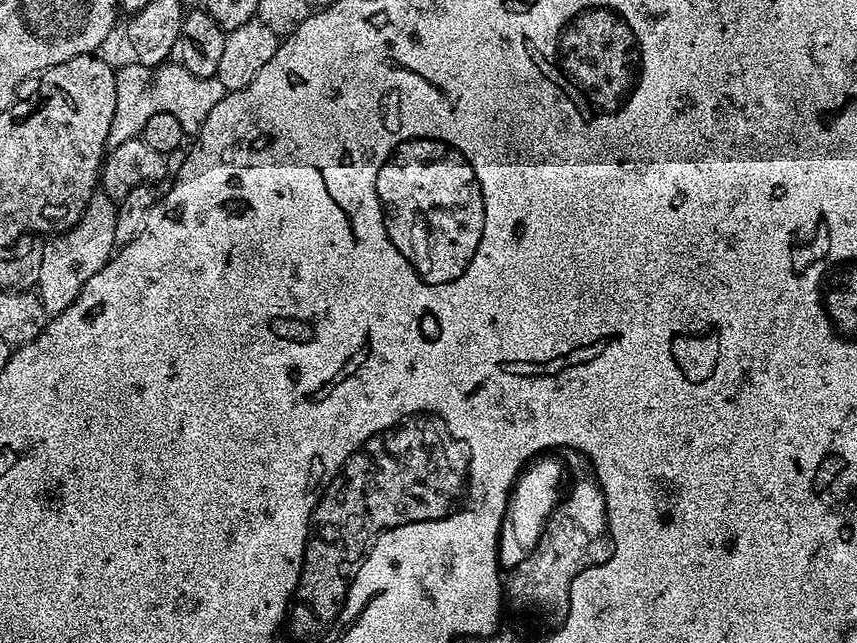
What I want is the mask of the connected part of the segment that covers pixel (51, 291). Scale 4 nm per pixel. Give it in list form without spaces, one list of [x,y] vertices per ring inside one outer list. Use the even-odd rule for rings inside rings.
[[[102,190],[95,192],[78,222],[66,232],[53,235],[42,250],[42,266],[38,269],[35,291],[49,317],[62,314],[78,298],[82,286],[106,266],[117,247],[114,238],[117,201],[110,199]]]

